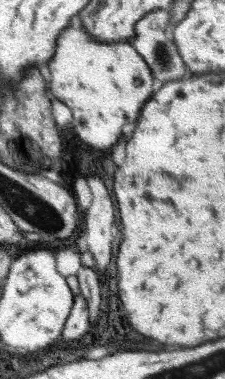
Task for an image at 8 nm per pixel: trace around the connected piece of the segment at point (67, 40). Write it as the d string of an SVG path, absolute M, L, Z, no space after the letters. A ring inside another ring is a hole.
M83 25L81 27L69 26L60 33L56 39L55 53L51 61L47 63L51 73L51 84L49 92L57 96L72 111L72 127L77 137L87 143L91 149L107 151L122 138L121 131L125 123L136 122L140 116L145 101L153 93L153 75L147 62L129 41L108 43L95 41Z

